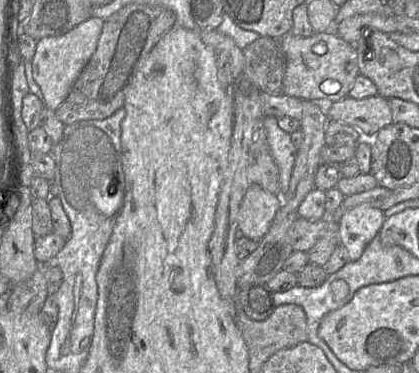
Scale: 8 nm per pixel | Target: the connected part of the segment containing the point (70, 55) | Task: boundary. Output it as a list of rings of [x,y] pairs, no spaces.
[[[91,16],[67,33],[37,41],[31,60],[32,74],[43,94],[45,107],[55,111],[64,102],[79,74],[94,54],[103,24],[103,19]]]

